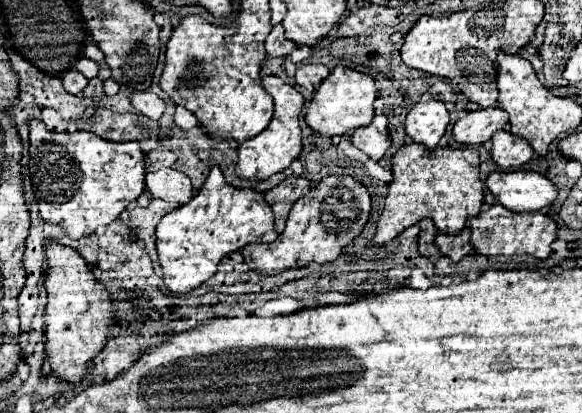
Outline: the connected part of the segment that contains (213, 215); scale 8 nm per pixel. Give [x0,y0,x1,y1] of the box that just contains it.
[157,166,275,292]

